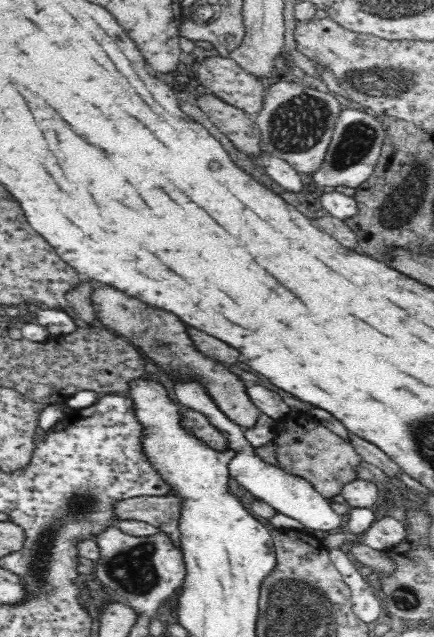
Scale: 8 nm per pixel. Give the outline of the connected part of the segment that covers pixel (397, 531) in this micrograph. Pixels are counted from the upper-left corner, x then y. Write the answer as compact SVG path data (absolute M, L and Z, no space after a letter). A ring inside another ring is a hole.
M383 517L381 521L373 523L365 533L361 535L353 535L353 533L337 533L343 541L345 537L349 537L347 541L359 541L363 539L363 543L371 549L379 549L379 551L391 551L397 545L401 545L407 539L407 527L401 525L401 521L397 521L395 517Z

